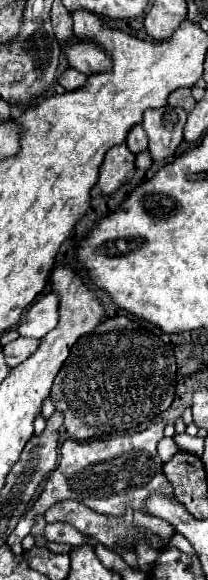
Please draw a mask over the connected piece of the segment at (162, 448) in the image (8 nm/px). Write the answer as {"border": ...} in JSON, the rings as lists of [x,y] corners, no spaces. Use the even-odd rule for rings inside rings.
{"border":[[[163,438],[163,440],[159,442],[159,446],[157,446],[157,452],[159,452],[159,456],[161,456],[163,462],[169,462],[169,460],[173,458],[173,454],[179,452],[179,448],[177,448],[177,444],[173,442],[173,438]]]}

